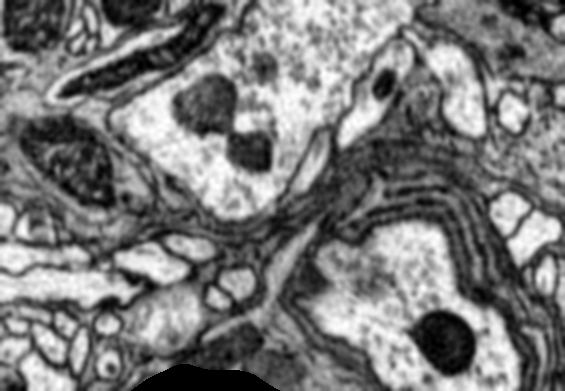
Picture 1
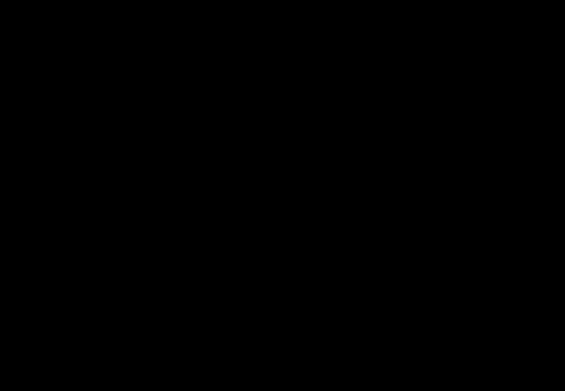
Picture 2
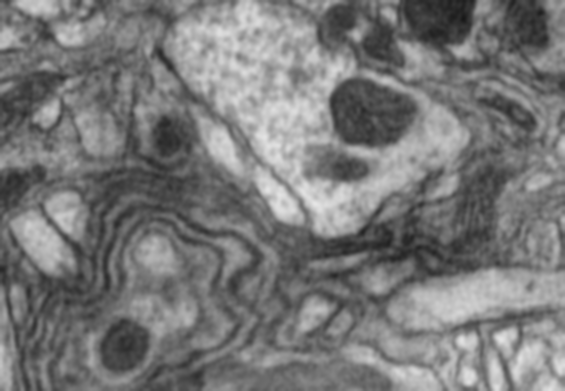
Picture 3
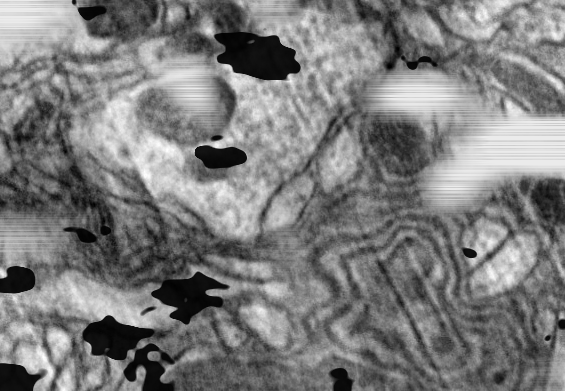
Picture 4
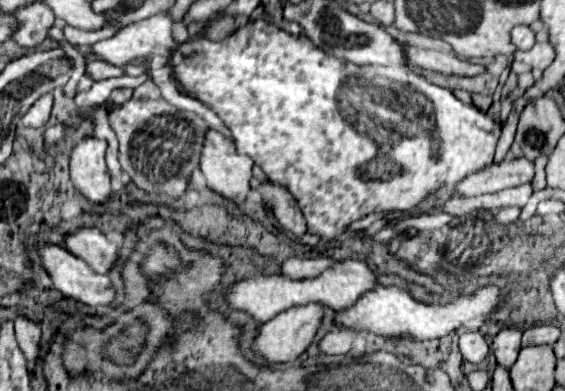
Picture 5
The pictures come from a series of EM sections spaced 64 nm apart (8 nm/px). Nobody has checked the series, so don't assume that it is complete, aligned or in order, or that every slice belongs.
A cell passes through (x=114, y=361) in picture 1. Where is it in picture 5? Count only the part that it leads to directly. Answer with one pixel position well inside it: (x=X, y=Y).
(x=477, y=380)

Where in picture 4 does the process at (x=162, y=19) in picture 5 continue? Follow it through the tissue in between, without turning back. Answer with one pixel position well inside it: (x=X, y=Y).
(x=420, y=25)

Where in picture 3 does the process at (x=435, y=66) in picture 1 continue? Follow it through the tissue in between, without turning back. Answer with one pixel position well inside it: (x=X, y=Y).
(x=104, y=138)

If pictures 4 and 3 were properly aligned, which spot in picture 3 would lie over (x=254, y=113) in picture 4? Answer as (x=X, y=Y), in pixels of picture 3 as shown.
(x=311, y=116)

